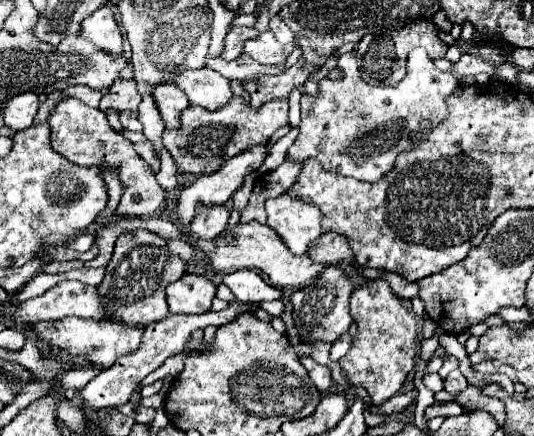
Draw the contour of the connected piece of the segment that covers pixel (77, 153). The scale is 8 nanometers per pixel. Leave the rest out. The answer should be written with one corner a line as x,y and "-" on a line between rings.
65,98
51,110
51,116
47,122
51,128
53,150
65,156
67,160
81,166
91,166
91,164
99,166
101,160
107,160
113,168
117,168
117,174
123,180
123,188
125,188
117,214
129,216
129,218
143,218
143,216
151,216
165,202
167,192
157,184
151,166
137,156
129,140
125,140
119,132
111,130
107,116
101,110
89,108
81,100

